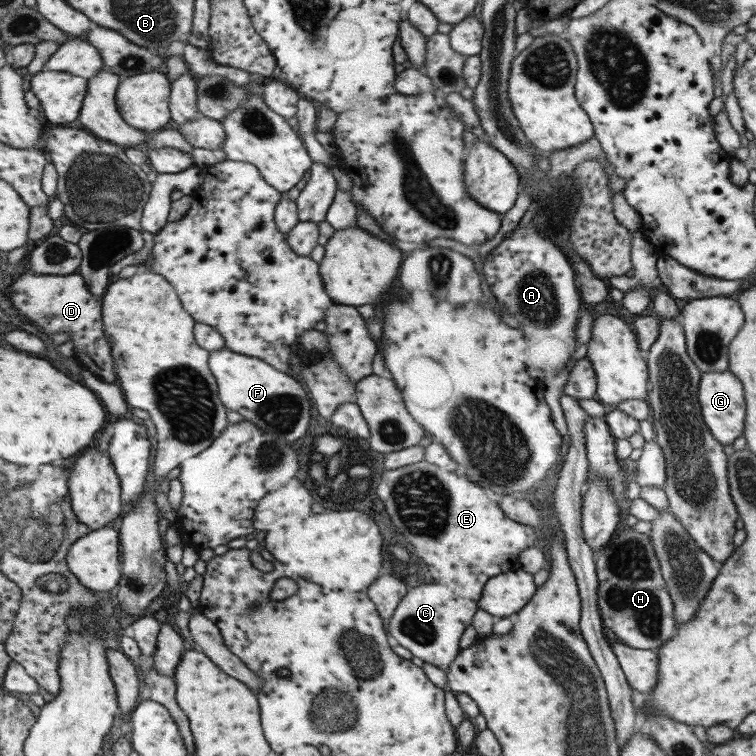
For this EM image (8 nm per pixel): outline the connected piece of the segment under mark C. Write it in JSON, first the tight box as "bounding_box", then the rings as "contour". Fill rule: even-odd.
{"bounding_box":[389,582,479,672],"contour":[[[439,582],[412,588],[401,599],[400,606],[389,623],[389,633],[395,644],[407,648],[425,663],[430,662],[447,672],[459,656],[459,642],[465,630],[472,625],[479,610],[476,600],[459,594],[457,590]]]}

